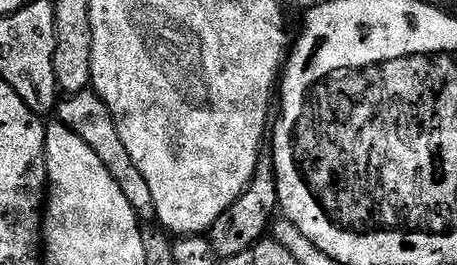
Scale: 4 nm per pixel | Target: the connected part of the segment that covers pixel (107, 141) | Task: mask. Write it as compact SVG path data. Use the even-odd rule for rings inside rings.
M92 89L62 97L55 110L55 118L67 128L71 128L71 132L75 132L75 136L79 136L79 140L83 140L83 144L87 144L87 148L91 148L91 152L95 152L99 160L103 160L103 168L111 172L111 180L119 184L119 192L127 196L138 219L145 224L152 223L157 213L155 212L155 200L151 196L151 188L147 185L143 172L135 168L135 160L131 160L131 155L127 152L123 140L119 140L119 128L115 128L115 120L107 104L103 104L101 97L93 93Z

